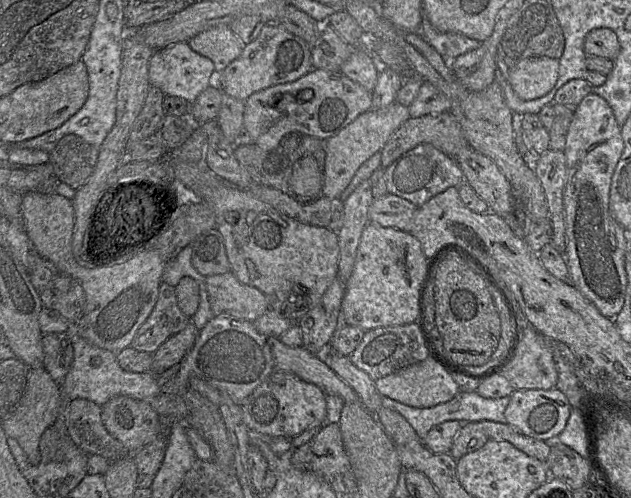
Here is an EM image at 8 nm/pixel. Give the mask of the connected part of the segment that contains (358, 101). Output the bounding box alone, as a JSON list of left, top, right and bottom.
[243,68,372,151]

